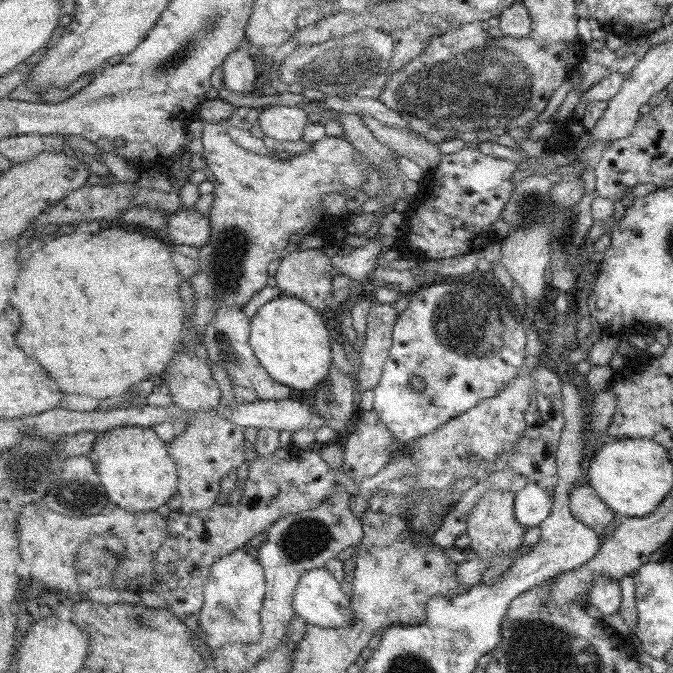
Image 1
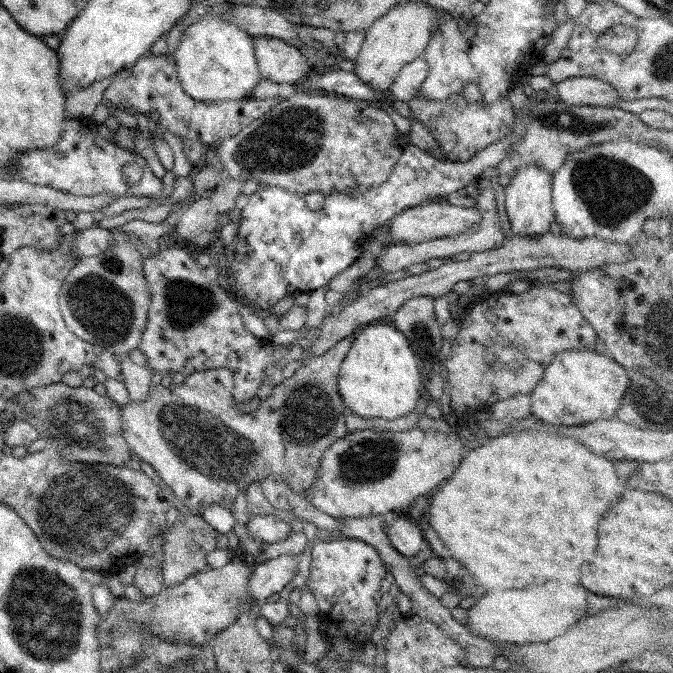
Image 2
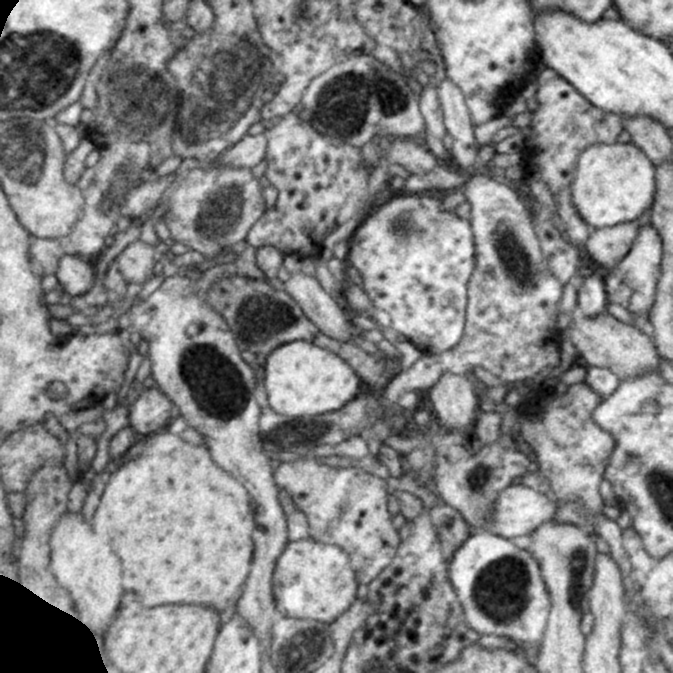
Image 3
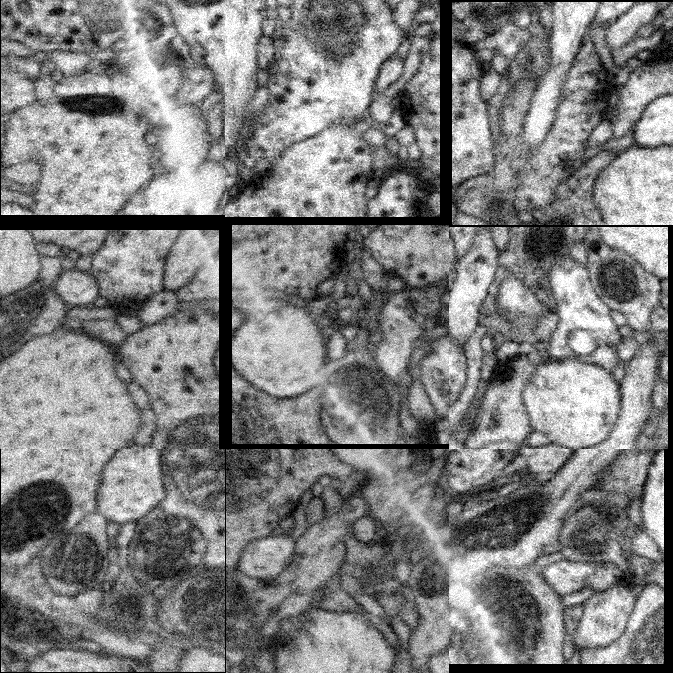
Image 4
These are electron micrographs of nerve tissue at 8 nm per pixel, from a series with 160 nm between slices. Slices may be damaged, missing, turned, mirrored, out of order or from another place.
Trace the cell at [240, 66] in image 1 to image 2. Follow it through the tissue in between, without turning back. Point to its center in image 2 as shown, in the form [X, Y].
[271, 575]

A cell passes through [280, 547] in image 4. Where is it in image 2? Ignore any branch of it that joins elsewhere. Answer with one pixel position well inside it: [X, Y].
[528, 197]

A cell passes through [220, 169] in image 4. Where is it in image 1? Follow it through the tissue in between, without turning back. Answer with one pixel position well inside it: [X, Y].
[282, 123]

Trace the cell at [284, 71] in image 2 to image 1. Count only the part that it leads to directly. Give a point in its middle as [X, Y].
[588, 505]

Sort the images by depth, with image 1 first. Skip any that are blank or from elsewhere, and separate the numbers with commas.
1, 3, 2, 4

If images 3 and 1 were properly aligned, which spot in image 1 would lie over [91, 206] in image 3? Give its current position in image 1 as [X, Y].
[298, 61]

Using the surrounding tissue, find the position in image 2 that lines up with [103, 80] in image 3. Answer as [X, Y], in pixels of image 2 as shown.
[59, 545]

